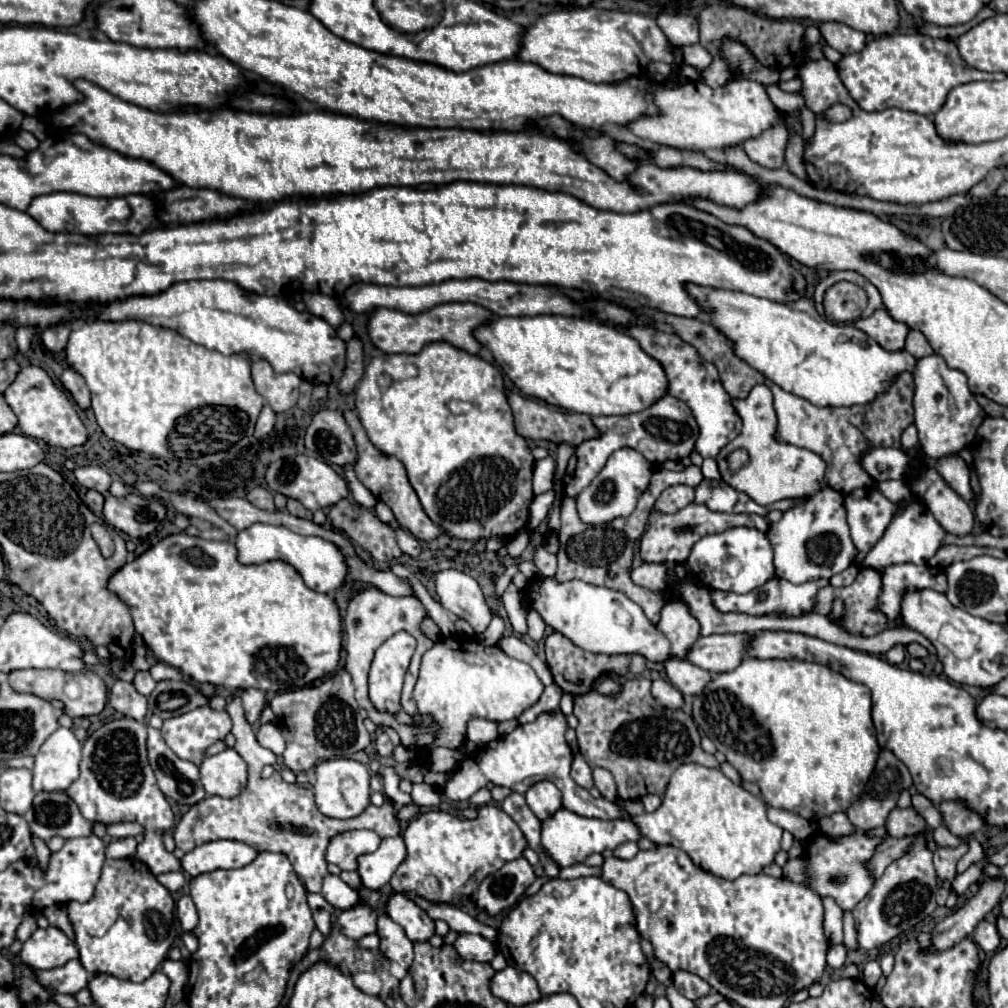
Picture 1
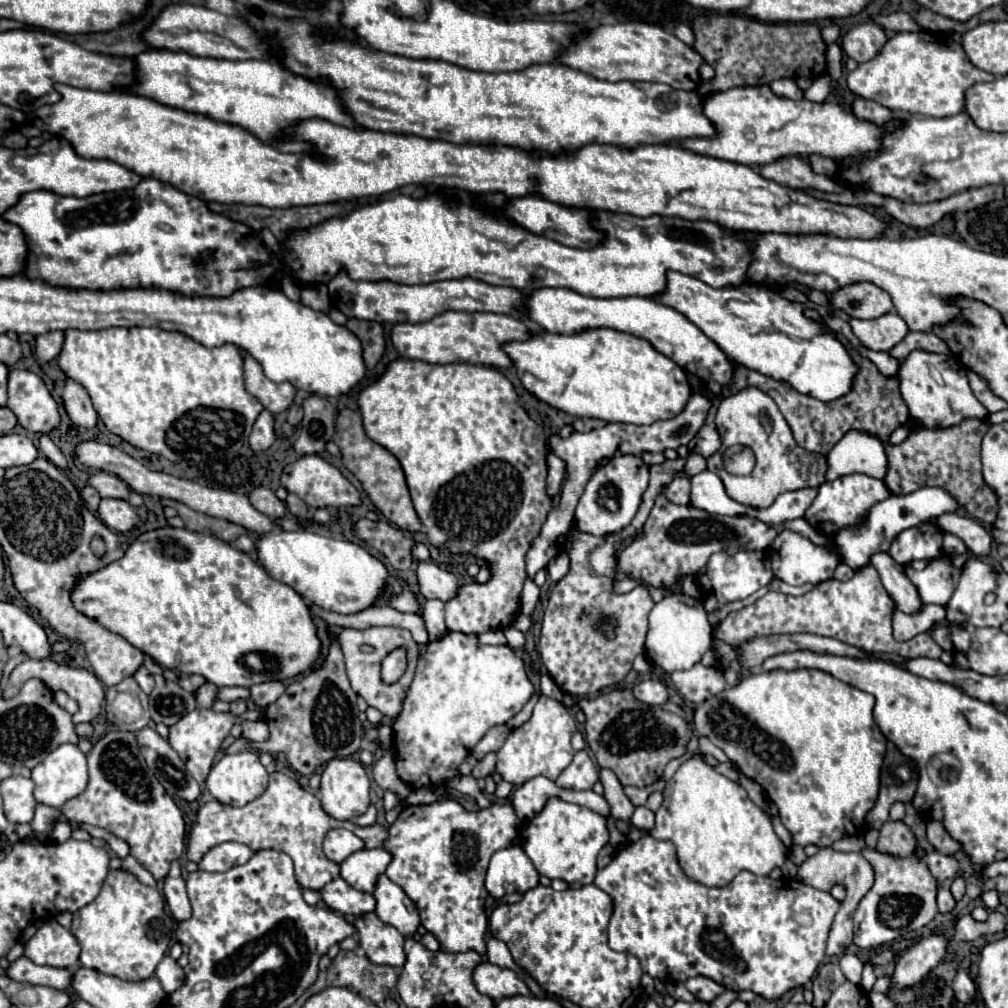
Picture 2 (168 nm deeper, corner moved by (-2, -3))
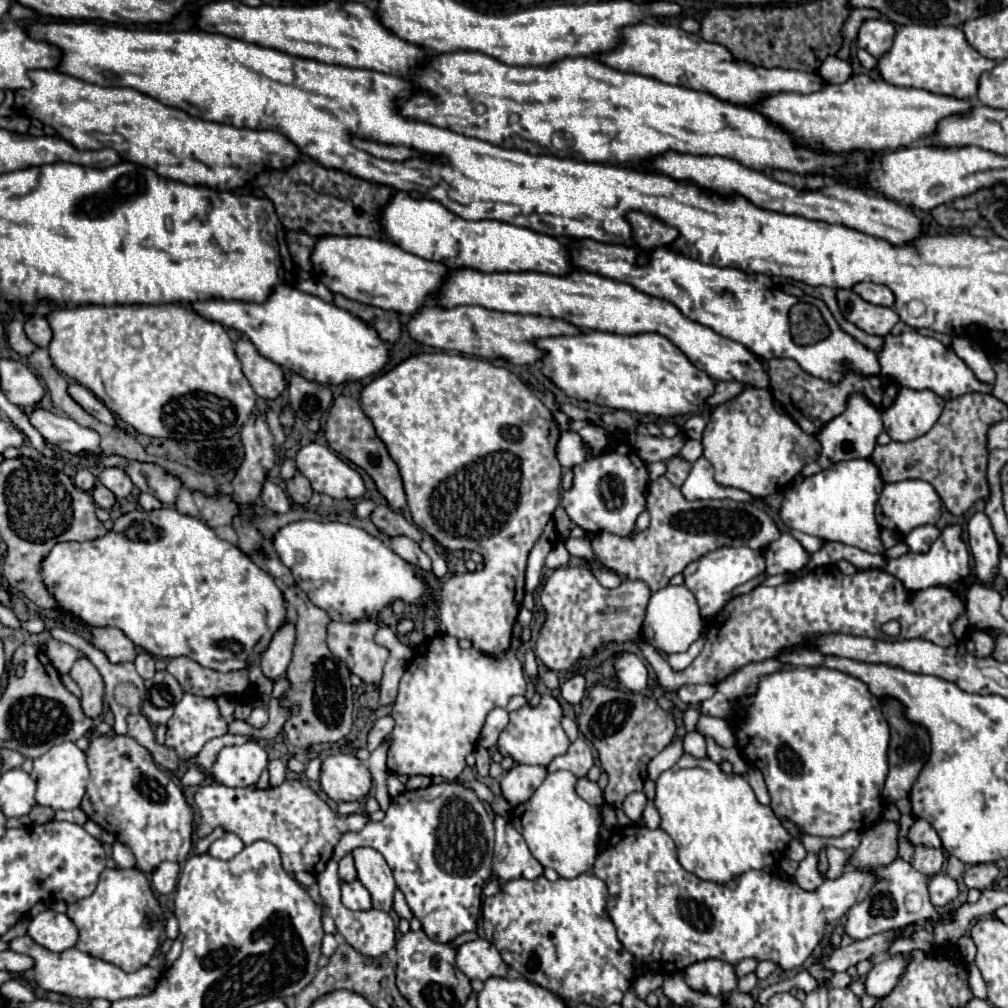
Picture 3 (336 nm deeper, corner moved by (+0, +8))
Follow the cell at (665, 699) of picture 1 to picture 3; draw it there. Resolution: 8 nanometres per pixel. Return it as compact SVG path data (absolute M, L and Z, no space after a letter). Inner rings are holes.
M636 654L618 656L616 674L618 674L620 682L632 692L642 692L648 688L648 668Z

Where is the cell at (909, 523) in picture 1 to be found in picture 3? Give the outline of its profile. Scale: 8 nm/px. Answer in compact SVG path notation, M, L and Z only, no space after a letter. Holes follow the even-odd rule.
M918 526L904 536L904 542L910 546L912 552L928 552L930 544L940 536L936 526Z

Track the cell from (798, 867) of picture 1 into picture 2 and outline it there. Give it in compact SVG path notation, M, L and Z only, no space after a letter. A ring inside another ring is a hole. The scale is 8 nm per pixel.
M824 847L800 865L798 879L812 887L820 887L822 891L830 891L830 887L836 883L858 883L858 887L872 887L874 875L862 853L838 853L830 847Z

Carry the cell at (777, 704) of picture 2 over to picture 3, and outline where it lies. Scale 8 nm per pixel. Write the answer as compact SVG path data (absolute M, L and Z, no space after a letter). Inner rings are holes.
M804 666L804 668L782 668L782 670L776 670L772 674L760 676L758 684L756 684L756 690L740 696L734 702L734 706L730 708L730 712L728 712L728 716L724 720L732 726L734 736L736 736L736 744L738 744L742 756L748 760L748 764L752 768L756 768L756 770L760 770L764 774L764 780L766 780L766 786L768 786L770 798L772 798L772 810L778 816L778 820L792 822L804 834L832 838L832 836L842 836L842 834L850 832L850 830L864 832L866 828L870 828L870 824L874 824L882 816L884 804L880 800L880 790L882 790L884 778L888 774L886 750L888 750L890 732L888 732L888 724L886 724L886 720L882 716L880 700L870 694L868 686L862 680L858 680L858 678L854 678L850 674L838 672L838 670L824 668L824 666L818 666L818 668L808 668L808 666Z

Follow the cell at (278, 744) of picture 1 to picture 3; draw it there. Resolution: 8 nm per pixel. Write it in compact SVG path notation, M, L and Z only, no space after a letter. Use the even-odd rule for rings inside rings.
M254 708L252 710L252 714L250 714L250 718L246 720L252 728L256 728L256 730L260 730L260 728L264 728L266 724L268 724L268 712L264 710L264 708Z

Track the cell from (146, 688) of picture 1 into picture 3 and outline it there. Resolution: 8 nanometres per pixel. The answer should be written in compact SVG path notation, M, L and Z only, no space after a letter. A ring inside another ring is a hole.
M142 650L142 652L136 656L134 664L136 664L138 674L140 674L144 680L148 680L150 676L154 676L154 656L152 656L152 654L148 654L148 652Z

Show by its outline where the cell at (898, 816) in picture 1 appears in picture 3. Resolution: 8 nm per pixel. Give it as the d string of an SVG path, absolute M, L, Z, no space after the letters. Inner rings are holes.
M876 820L872 828L862 834L862 844L850 858L850 864L860 870L870 870L890 864L898 856L898 824L890 820Z

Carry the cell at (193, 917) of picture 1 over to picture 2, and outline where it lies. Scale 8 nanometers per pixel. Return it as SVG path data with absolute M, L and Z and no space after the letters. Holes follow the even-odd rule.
M174 861L166 879L164 879L164 899L170 907L170 913L178 919L184 921L188 919L190 911L190 903L188 903L188 895L186 895L186 881L182 879L180 873L180 863Z

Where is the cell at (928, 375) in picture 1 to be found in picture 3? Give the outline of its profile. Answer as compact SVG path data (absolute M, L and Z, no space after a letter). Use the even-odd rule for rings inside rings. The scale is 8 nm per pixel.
M904 330L898 336L892 334L884 336L884 348L880 350L878 358L884 376L892 376L902 386L912 390L932 390L944 400L958 398L966 392L982 392L982 394L992 392L992 386L978 382L972 370L956 356L956 352L950 346L944 346L942 342L928 336L920 336L914 330Z

